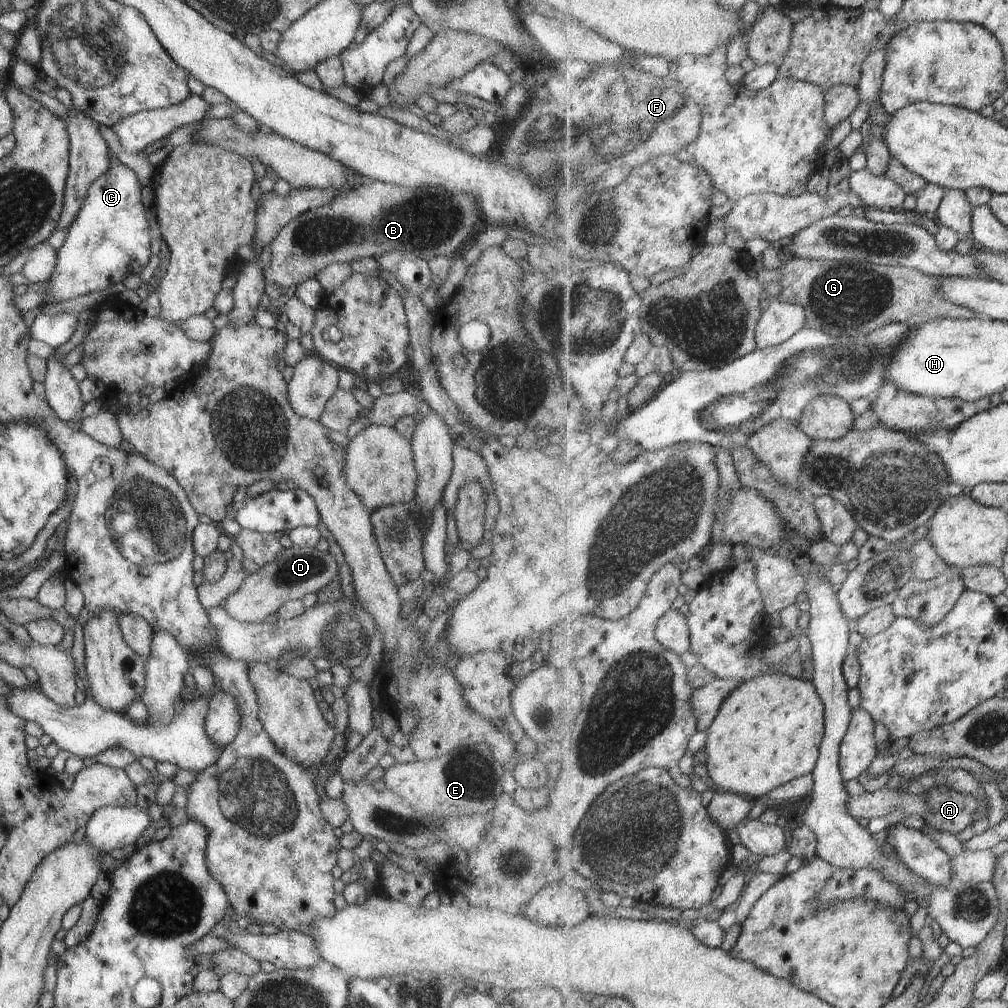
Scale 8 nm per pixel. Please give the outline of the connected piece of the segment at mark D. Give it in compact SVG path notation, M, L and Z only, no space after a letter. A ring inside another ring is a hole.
M292 544L290 548L283 548L275 560L259 567L254 573L246 574L241 581L240 587L223 600L221 606L231 618L239 622L263 622L266 616L275 613L284 602L299 601L305 594L317 592L335 575L337 575L337 564L330 551L319 551L315 547L296 547Z

